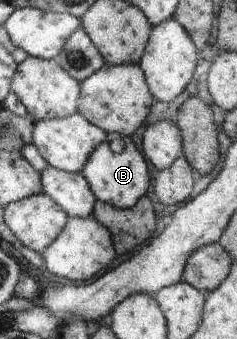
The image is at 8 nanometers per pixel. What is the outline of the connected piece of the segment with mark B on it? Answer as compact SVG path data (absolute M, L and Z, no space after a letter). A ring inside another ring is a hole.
M116 133L107 134L106 140L90 154L81 175L88 181L97 200L119 209L132 208L150 184L146 158L138 151L131 136Z

